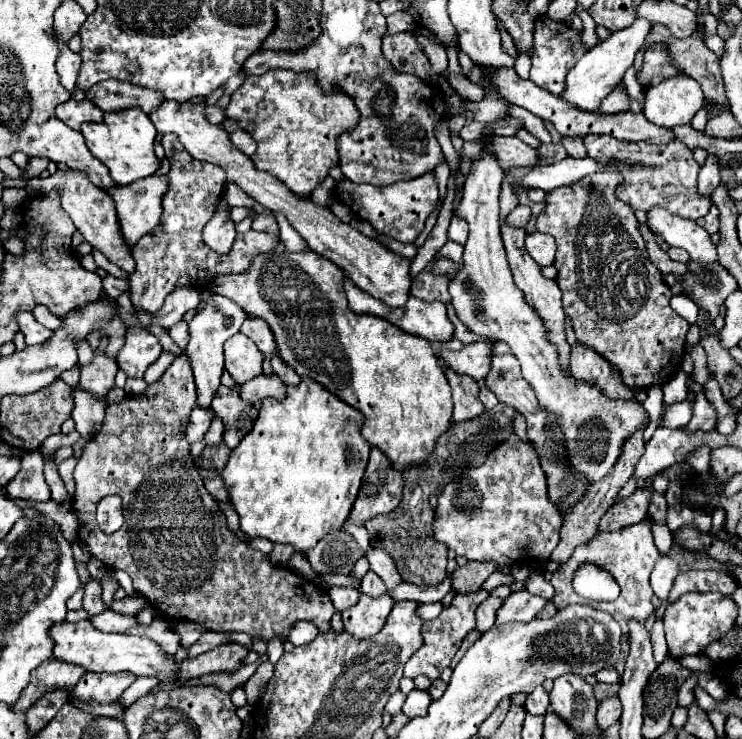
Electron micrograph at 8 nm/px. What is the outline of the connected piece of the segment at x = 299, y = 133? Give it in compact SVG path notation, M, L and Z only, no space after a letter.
M240 69L238 75L244 77L244 83L230 97L230 103L226 107L228 121L234 121L240 129L248 131L258 143L258 149L252 155L252 161L258 169L278 177L296 195L310 197L310 193L328 177L330 169L340 165L336 139L338 135L342 135L344 131L350 131L360 121L356 103L352 103L352 99L348 99L344 91L324 91L316 83L316 75L312 75L312 71L298 73L298 71L276 69L264 75L248 75L244 69Z

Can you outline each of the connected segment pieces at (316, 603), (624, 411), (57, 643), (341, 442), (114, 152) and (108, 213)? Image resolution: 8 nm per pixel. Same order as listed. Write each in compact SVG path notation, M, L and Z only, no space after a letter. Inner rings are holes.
M186 353L178 355L164 375L148 385L142 395L130 395L122 403L106 407L100 433L88 441L74 469L76 493L72 511L80 521L78 537L90 547L94 557L114 559L112 565L132 577L136 593L172 619L196 621L212 631L244 631L260 635L266 641L274 635L288 637L292 625L300 619L312 621L320 631L328 631L330 617L334 615L328 593L322 593L312 581L308 589L302 589L306 585L304 577L272 565L266 553L254 551L228 529L226 517L218 501L206 491L190 457L190 445L184 439L192 407L196 407L196 387L190 383L190 359ZM106 495L120 495L124 503L126 523L114 535L102 533L96 523L96 505Z
M484 153L472 163L466 177L462 199L454 211L469 225L469 236L464 245L463 268L450 283L450 297L458 319L476 335L492 341L504 341L522 365L522 377L536 389L540 409L556 415L566 437L568 461L572 471L580 471L588 483L600 481L616 463L622 447L630 435L648 427L650 417L644 405L636 399L608 399L596 383L572 379L558 363L556 345L548 341L548 331L542 319L524 301L524 293L514 285L498 223L498 193L504 171L490 153Z
M90 621L58 623L52 627L50 635L54 639L54 657L60 661L76 663L82 665L86 671L96 671L96 673L130 671L134 675L154 677L158 679L158 685L164 691L172 691L174 687L180 685L178 659L164 653L158 643L152 643L152 639L120 635L120 633L102 633Z
M302 379L298 385L286 385L284 399L262 399L252 431L232 451L230 461L222 471L232 505L240 515L240 529L248 537L290 543L302 553L304 549L314 547L324 535L342 529L358 495L370 453L370 443L360 435L362 425L364 417L360 411L312 379Z
M140 109L104 113L102 123L84 123L82 135L90 153L108 167L110 177L116 185L128 185L132 181L154 175L160 167L160 159L154 153L154 139L158 131L150 117Z
M56 171L50 177L34 177L28 181L28 187L26 187L30 197L52 191L52 189L62 191L62 207L70 215L70 219L74 221L76 229L84 235L84 239L96 251L100 251L110 263L132 273L134 271L134 257L132 257L128 243L124 243L124 235L120 235L120 223L116 219L116 207L112 203L112 197L104 189L92 185L90 179L86 177L86 173L80 173L80 171L68 171L68 173Z

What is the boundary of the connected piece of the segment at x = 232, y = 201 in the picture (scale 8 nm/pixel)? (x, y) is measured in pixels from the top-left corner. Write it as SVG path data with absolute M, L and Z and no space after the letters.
M233 183L226 184L224 197L230 207L245 206L254 209L257 214L264 213L264 207L262 207L262 205L252 200L242 189Z

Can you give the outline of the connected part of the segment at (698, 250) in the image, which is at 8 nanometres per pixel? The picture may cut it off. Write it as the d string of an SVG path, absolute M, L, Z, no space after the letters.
M656 207L648 213L648 227L654 233L662 235L670 247L686 249L690 253L690 261L700 265L718 263L716 245L712 243L708 231L704 231L694 221L682 219L678 215L672 215Z

